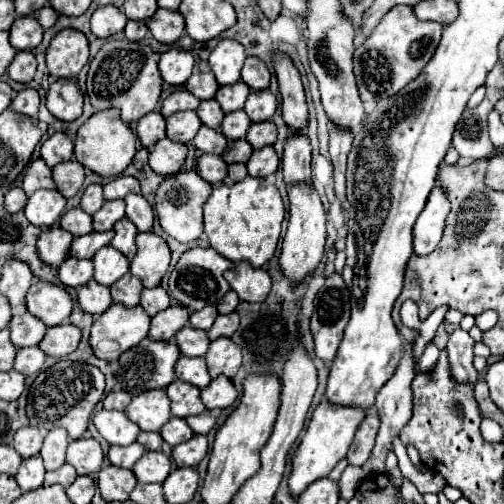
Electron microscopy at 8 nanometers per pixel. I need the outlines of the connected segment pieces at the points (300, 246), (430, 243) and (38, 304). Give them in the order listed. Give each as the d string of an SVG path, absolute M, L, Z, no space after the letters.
M308 183L288 185L288 197L290 197L290 219L288 219L288 229L284 235L280 265L282 265L284 275L292 283L300 283L306 275L310 275L318 267L318 263L324 255L326 213L324 213L320 195L314 185L308 185Z
M436 185L428 197L424 211L414 225L414 253L428 255L442 239L444 223L450 211L450 201L442 185Z
M36 281L26 295L26 307L34 317L42 319L48 327L54 327L68 319L72 311L72 299L60 285Z

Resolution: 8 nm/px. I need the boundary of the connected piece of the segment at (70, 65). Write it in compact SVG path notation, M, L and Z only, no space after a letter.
M62 29L46 49L50 75L74 79L88 61L88 39L76 29Z

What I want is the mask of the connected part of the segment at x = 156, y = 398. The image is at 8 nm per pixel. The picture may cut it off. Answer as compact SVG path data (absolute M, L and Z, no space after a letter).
M164 389L144 391L132 399L132 403L126 407L126 415L142 431L160 431L162 425L172 417L170 399Z

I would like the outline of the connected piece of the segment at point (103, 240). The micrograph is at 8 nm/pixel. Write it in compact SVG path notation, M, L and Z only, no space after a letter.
M104 231L104 233L88 233L88 235L82 235L82 237L74 237L72 241L72 247L70 247L70 255L76 257L76 259L92 259L94 253L102 247L106 247L114 237L114 231Z

